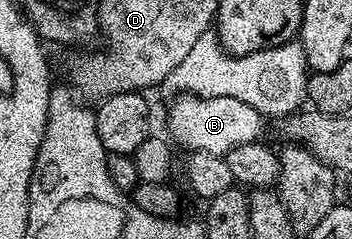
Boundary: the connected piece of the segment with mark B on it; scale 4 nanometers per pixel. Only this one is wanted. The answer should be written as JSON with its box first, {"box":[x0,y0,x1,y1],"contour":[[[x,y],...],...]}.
{"box":[169,93,263,155],"contour":[[[183,93],[175,96],[173,100],[170,105],[169,136],[175,142],[178,140],[186,151],[199,149],[212,151],[212,155],[225,155],[232,147],[240,147],[240,143],[252,143],[263,136],[263,114],[248,107],[248,103],[240,103],[240,99],[194,97],[190,93]]]}

